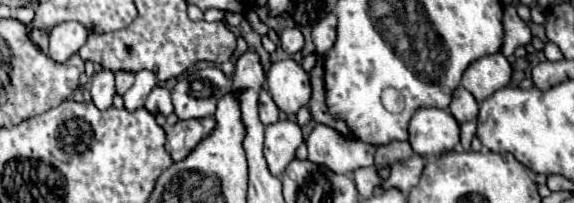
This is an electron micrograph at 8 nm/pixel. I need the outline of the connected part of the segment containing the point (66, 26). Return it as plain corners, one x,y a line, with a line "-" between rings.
78,21
58,23
50,29
50,51
48,55
56,63
66,63
82,43
86,43
86,27

